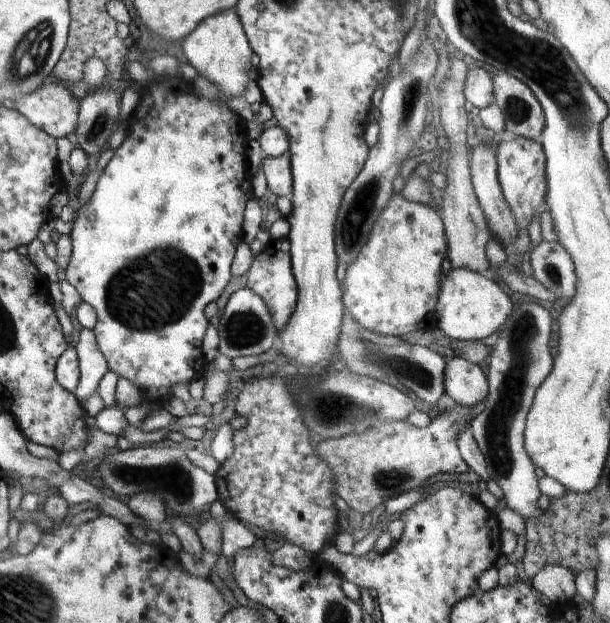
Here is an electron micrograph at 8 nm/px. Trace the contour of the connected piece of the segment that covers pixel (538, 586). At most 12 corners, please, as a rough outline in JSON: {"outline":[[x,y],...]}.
{"outline":[[548,565],[530,580],[551,604],[576,595],[576,576]]}

